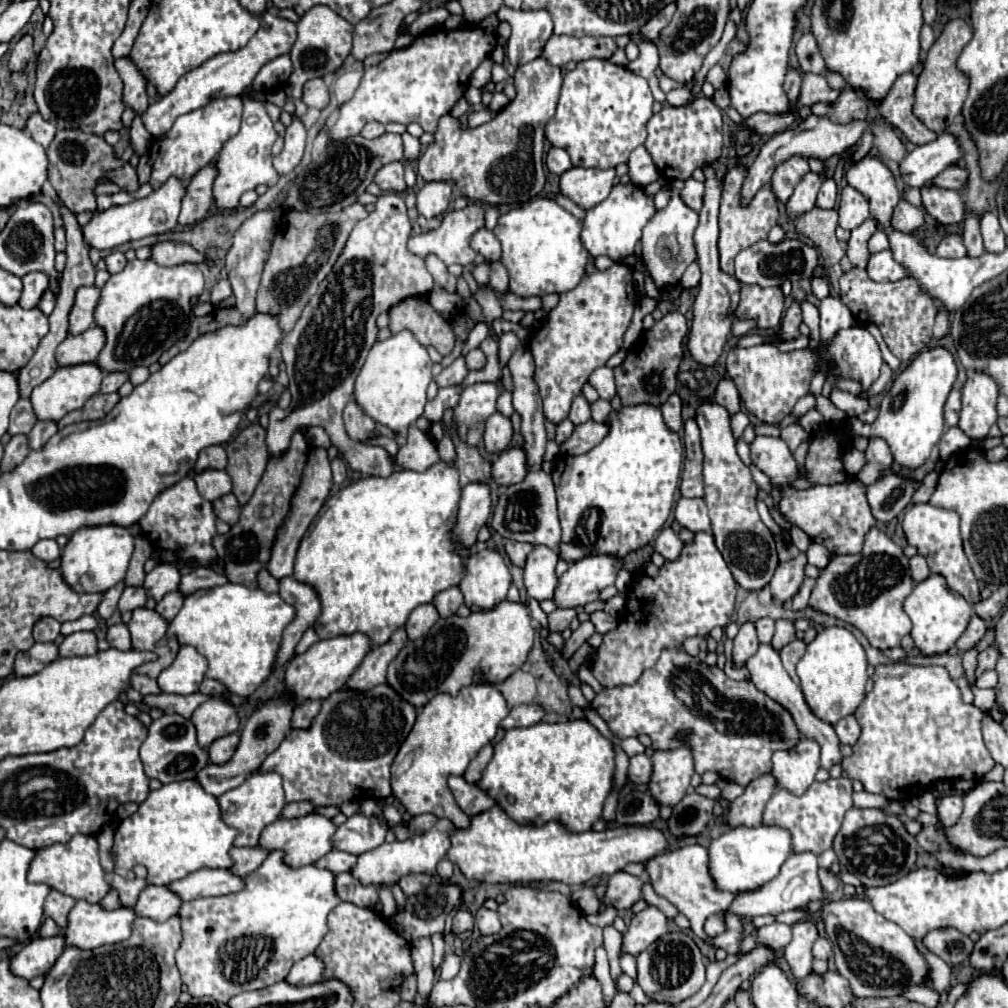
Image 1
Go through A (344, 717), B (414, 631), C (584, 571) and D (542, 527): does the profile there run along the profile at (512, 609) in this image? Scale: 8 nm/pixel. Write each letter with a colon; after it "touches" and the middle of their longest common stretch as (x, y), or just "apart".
A: touches (401, 696)
B: touches (426, 633)
C: apart
D: apart

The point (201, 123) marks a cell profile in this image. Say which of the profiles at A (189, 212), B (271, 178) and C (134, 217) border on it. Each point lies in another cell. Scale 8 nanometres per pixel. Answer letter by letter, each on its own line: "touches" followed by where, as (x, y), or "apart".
A: touches (198, 171)
B: touches (235, 134)
C: touches (168, 179)

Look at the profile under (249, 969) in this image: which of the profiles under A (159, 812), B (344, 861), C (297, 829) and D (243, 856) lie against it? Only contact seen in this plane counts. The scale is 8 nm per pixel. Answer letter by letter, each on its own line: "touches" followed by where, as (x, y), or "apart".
A: apart
B: touches (324, 868)
C: touches (286, 863)
D: touches (258, 867)

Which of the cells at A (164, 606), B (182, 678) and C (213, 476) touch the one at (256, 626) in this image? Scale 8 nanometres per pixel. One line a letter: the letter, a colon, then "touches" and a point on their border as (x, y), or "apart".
A: touches (179, 610)
B: touches (201, 655)
C: apart

